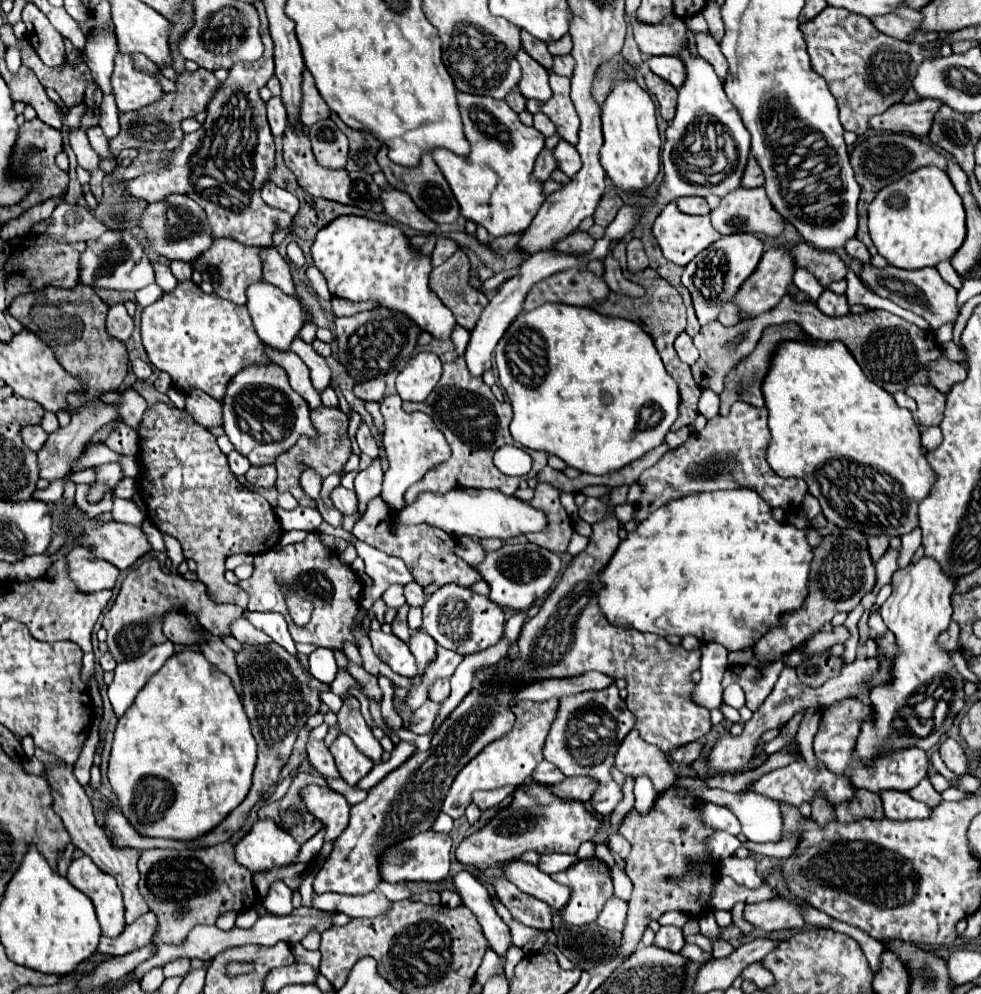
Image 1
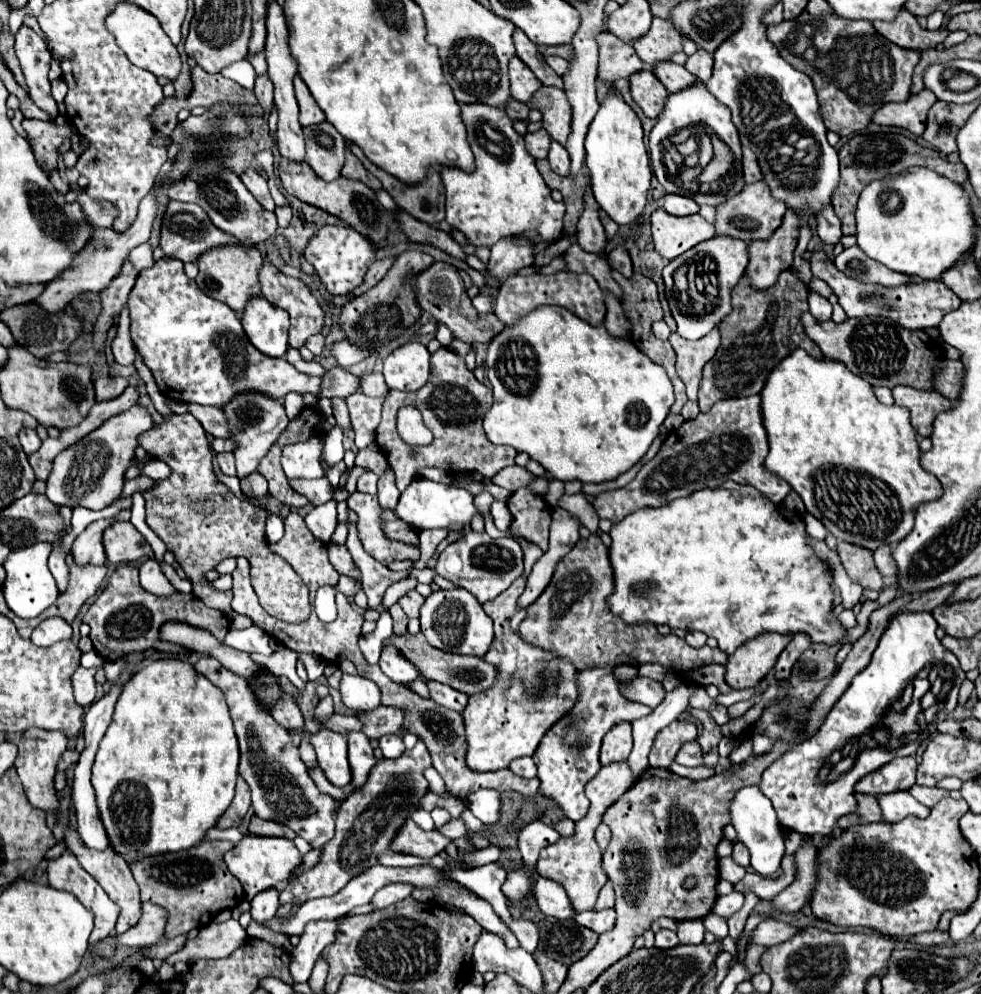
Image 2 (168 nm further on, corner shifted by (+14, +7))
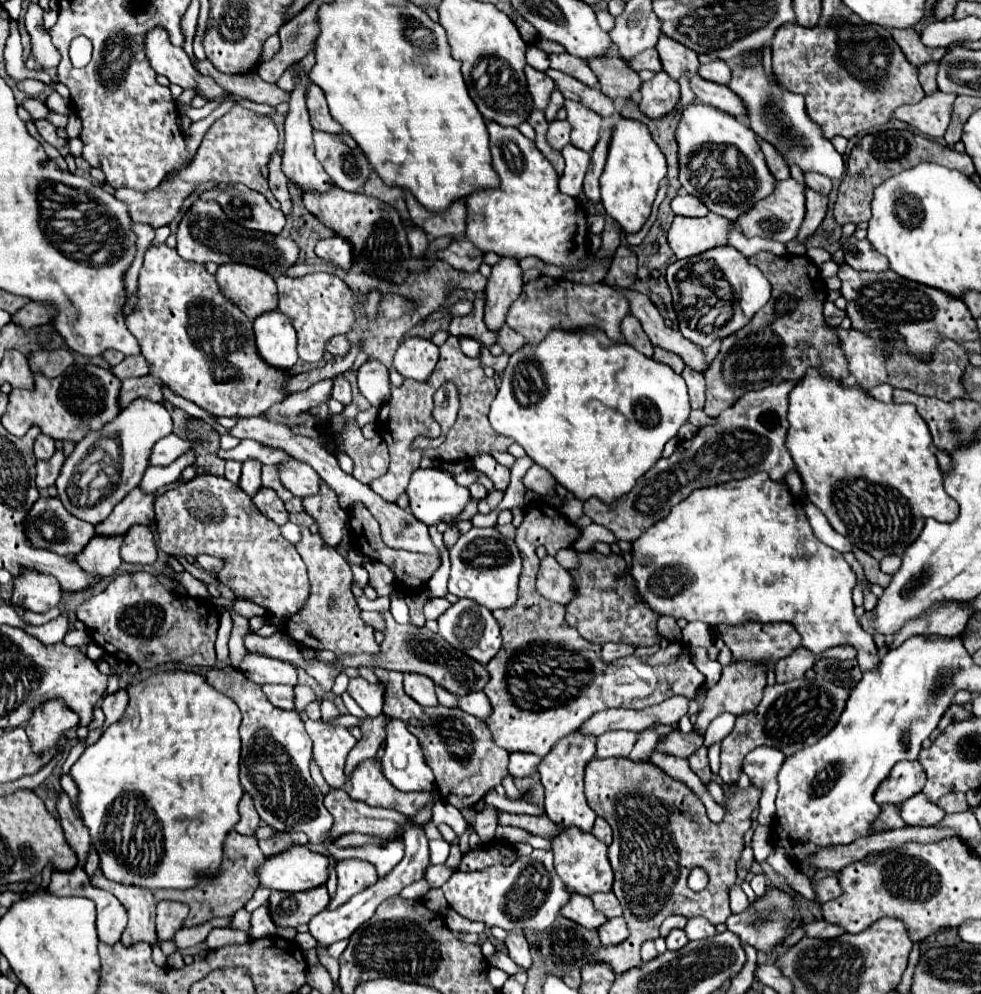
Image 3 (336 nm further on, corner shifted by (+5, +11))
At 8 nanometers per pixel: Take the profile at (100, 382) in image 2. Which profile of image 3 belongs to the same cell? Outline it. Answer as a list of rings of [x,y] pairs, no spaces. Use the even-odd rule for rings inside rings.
[[[130,355],[130,357],[126,357],[120,365],[116,365],[116,367],[112,369],[112,373],[114,373],[120,381],[124,381],[124,379],[128,379],[128,377],[144,377],[144,375],[150,373],[150,365],[148,365],[148,361],[146,361],[142,355]]]

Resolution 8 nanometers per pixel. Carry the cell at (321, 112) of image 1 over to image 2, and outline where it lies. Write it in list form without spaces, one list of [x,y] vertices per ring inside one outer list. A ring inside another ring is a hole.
[[[297,75],[297,79],[293,79],[295,83],[295,95],[297,95],[297,103],[299,103],[299,121],[301,125],[315,125],[321,123],[325,119],[323,111],[319,109],[319,105],[315,103],[315,99],[311,97],[307,85],[303,83],[303,79]]]

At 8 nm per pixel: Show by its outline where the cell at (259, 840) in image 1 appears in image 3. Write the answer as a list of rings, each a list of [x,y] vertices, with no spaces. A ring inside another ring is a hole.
[[[290,847],[282,855],[270,857],[258,869],[260,885],[272,891],[308,891],[328,881],[328,857],[308,851],[306,847]]]

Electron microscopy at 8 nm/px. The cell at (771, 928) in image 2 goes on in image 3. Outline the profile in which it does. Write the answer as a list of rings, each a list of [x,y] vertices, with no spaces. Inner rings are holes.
[[[824,919],[808,923],[808,925],[804,925],[804,929],[806,929],[808,937],[818,937],[818,939],[834,939],[834,937],[840,937],[840,935],[846,933],[842,927],[832,925],[832,923],[824,921]]]

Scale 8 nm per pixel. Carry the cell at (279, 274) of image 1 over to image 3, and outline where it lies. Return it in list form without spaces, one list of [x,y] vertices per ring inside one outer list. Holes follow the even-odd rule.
[[[312,273],[292,279],[280,275],[276,279],[280,295],[280,313],[290,317],[298,335],[298,355],[306,363],[320,363],[326,353],[326,345],[334,335],[346,335],[360,315],[358,295],[336,275]]]

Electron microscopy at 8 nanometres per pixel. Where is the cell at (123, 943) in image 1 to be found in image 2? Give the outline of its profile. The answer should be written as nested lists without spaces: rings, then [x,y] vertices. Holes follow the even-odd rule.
[[[143,903],[143,913],[137,925],[133,925],[129,931],[121,935],[115,935],[113,939],[119,945],[127,945],[127,947],[153,945],[161,939],[165,921],[167,921],[167,911],[163,907],[155,907],[153,903]]]

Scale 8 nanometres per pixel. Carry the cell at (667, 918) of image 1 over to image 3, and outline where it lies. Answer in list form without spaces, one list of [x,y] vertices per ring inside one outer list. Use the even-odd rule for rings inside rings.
[[[678,915],[668,917],[668,919],[662,923],[662,927],[660,927],[660,937],[668,937],[668,933],[670,933],[672,929],[684,929],[686,921],[688,921],[686,917],[678,917]]]

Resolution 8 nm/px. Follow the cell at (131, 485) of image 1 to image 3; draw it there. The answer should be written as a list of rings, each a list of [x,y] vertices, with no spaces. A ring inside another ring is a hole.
[[[172,433],[172,435],[168,435],[166,439],[160,439],[154,445],[154,455],[150,457],[150,465],[168,465],[176,457],[180,457],[188,449],[192,449],[194,443],[202,443],[202,441],[206,441],[206,437],[202,437],[202,439],[182,439],[182,437]]]

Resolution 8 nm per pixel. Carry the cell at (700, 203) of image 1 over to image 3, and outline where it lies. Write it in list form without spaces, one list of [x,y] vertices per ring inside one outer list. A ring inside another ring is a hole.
[[[682,193],[682,195],[676,195],[672,199],[672,211],[676,215],[684,215],[684,217],[704,217],[708,213],[706,205],[700,203],[700,199],[688,195],[688,193]]]

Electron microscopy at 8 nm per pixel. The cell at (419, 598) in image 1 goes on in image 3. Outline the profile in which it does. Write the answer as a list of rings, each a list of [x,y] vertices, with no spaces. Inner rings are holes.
[[[440,597],[440,599],[430,599],[430,601],[426,603],[424,615],[426,615],[426,619],[438,619],[450,605],[452,605],[452,603],[450,603],[448,599],[444,599],[444,597]]]

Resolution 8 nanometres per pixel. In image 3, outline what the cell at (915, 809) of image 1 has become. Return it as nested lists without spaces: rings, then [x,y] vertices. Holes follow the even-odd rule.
[[[918,793],[914,795],[914,799],[908,799],[906,803],[900,805],[900,815],[908,825],[930,827],[940,823],[946,813],[938,805],[928,803],[928,799],[922,793]]]

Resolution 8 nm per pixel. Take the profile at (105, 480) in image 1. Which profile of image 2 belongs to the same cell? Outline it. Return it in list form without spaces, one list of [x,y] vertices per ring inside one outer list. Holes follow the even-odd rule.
[[[135,405],[111,419],[107,419],[97,431],[85,435],[77,445],[65,449],[53,461],[53,471],[47,479],[47,497],[55,505],[77,507],[83,505],[87,509],[103,509],[111,505],[123,489],[123,473],[131,465],[133,451],[137,447],[137,435],[153,427],[151,415]],[[89,447],[97,447],[95,455],[85,455],[81,459],[81,451],[89,451]]]

